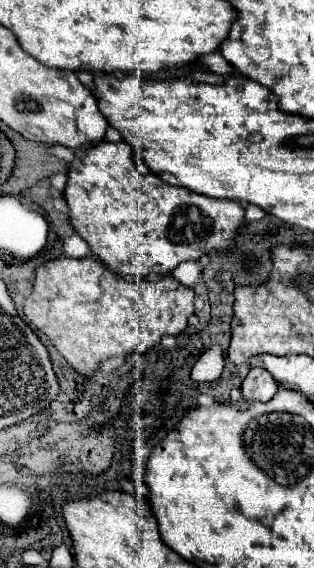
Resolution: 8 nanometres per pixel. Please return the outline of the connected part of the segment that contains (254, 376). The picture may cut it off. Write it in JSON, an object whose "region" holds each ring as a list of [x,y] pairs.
{"region":[[[255,367],[249,371],[247,379],[241,385],[241,393],[247,401],[261,401],[267,403],[275,393],[279,391],[277,383],[273,381],[273,377],[269,375],[267,369]]]}

